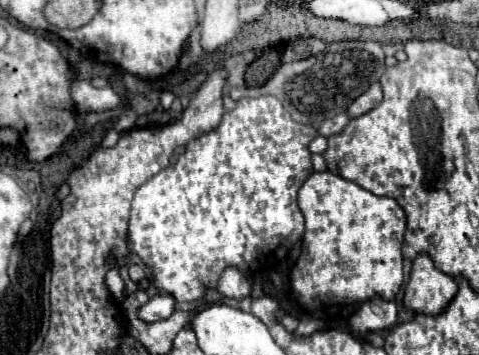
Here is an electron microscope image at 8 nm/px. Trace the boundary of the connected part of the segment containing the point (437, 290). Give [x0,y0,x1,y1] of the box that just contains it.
[403,255,457,315]

